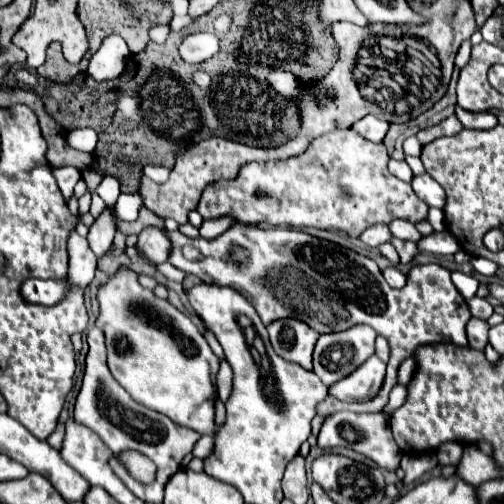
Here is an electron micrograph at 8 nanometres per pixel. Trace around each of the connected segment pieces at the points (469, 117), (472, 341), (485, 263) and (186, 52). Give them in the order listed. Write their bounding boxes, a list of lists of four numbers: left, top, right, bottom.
[[456,107,498,129],[466,317,490,349],[470,257,498,277],[179,32,218,64]]

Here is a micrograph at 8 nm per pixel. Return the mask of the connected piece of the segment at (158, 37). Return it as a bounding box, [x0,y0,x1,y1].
[148,23,168,43]

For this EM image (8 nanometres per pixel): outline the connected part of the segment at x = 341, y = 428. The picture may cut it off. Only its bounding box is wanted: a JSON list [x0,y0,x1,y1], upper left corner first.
[318,411,400,471]

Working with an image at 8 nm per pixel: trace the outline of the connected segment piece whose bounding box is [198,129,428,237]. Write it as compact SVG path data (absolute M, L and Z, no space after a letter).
M352 129L332 131L318 139L314 139L302 155L284 159L284 161L252 161L244 163L234 179L220 179L210 183L202 199L198 203L198 213L204 219L234 215L242 223L268 223L282 227L316 227L316 229L332 229L342 231L350 237L360 237L368 227L376 223L388 225L392 219L408 219L418 223L426 219L426 203L420 203L416 195L412 195L410 185L404 185L398 177L388 171L388 153L382 143L370 143L356 135Z

